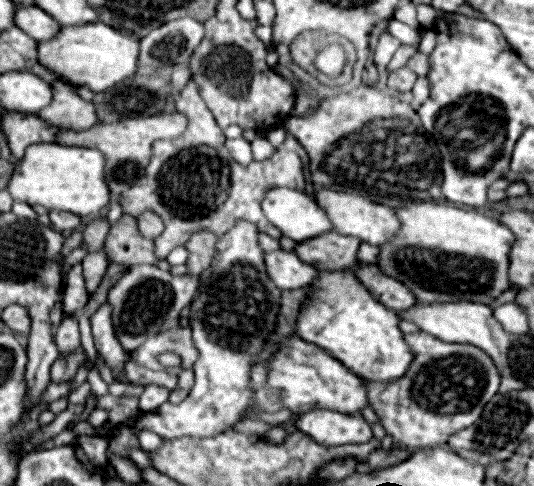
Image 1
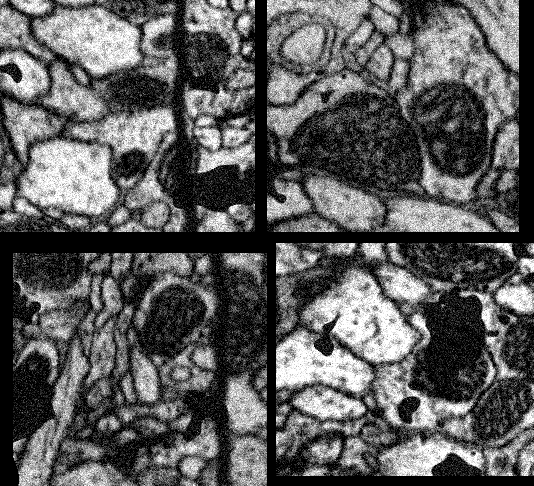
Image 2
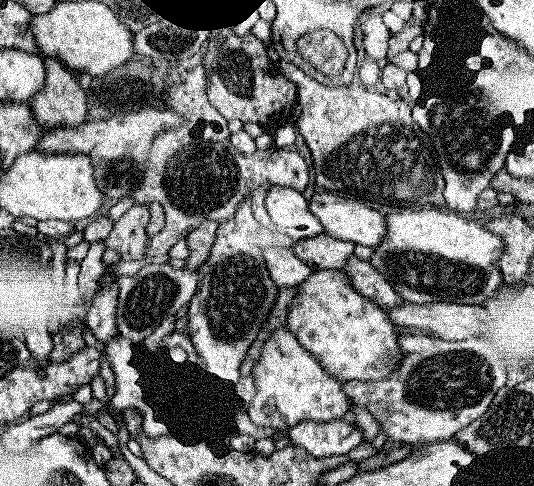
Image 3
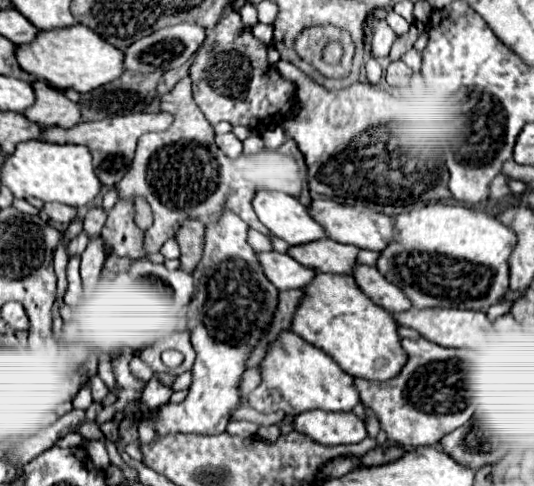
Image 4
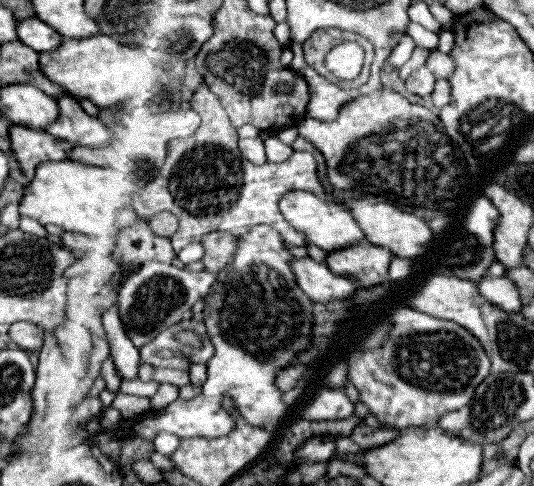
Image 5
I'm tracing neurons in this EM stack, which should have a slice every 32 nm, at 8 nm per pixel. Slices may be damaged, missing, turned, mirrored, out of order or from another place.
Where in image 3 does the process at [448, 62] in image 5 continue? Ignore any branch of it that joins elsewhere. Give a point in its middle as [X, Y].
[409, 61]

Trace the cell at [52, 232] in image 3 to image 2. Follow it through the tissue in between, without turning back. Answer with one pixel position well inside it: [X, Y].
[73, 222]

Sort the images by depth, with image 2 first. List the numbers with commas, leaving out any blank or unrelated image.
2, 5, 1, 4, 3

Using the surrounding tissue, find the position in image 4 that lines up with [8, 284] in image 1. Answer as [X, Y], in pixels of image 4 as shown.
[7, 281]

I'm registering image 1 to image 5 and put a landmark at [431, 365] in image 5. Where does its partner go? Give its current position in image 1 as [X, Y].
[445, 387]

